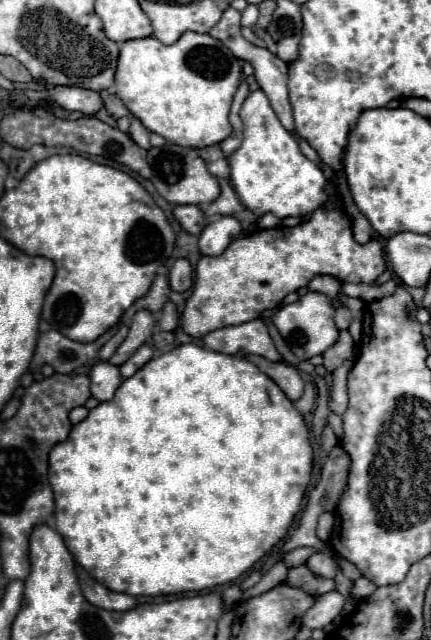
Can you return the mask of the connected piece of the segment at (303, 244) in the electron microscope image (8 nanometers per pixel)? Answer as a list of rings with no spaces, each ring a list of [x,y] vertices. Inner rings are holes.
[[[341,205],[331,211],[317,209],[297,227],[261,229],[235,239],[219,257],[201,257],[181,325],[191,337],[205,337],[213,329],[259,319],[263,311],[275,309],[289,293],[305,287],[315,275],[331,275],[349,283],[373,283],[383,271],[383,245],[375,239],[369,245],[357,245]]]

